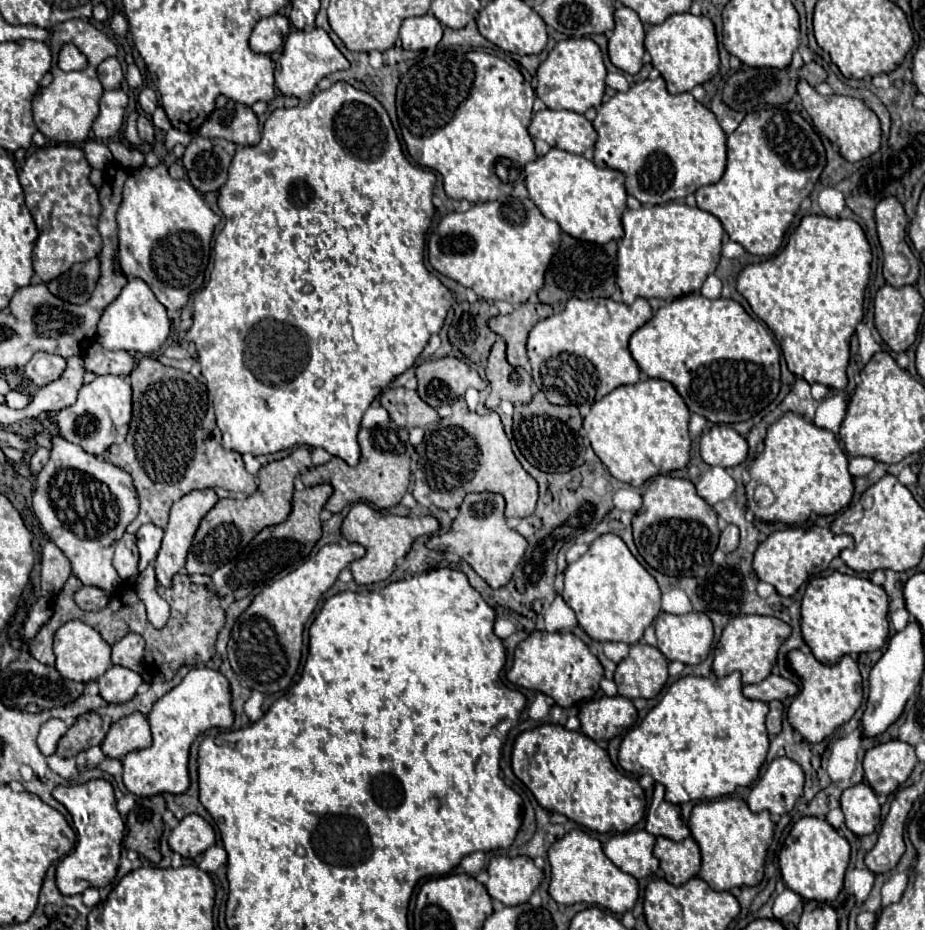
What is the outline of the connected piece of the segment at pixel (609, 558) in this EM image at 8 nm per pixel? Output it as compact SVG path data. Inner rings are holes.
M607 533L595 539L589 551L565 569L563 599L577 613L583 631L597 641L637 643L661 611L661 591L649 571L633 557L621 537Z

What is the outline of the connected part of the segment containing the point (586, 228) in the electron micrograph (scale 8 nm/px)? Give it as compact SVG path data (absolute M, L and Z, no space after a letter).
M553 147L547 155L529 163L525 167L525 175L529 199L547 219L557 221L559 227L571 237L591 243L607 243L623 237L621 215L627 209L623 173L599 169L593 161L587 161L581 155L573 155Z

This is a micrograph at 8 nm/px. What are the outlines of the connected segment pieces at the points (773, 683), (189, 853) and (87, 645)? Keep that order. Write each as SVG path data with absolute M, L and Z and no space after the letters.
M769 675L761 683L743 687L743 695L747 699L759 699L759 701L765 701L765 703L769 703L773 699L785 701L789 697L795 697L797 691L799 691L799 687L793 681L789 681L781 675Z
M199 815L183 817L169 837L171 851L181 853L183 857L189 857L189 859L197 857L199 853L209 849L213 843L215 843L213 827Z
M69 621L55 633L55 655L57 663L55 669L63 679L89 683L97 681L113 663L111 663L111 645L89 625L81 621Z

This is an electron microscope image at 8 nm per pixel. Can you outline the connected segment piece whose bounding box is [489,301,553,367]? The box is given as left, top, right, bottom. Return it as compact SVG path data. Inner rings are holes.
M527 301L527 303L521 303L519 307L515 307L513 313L497 315L489 321L489 329L507 341L507 361L511 365L523 367L529 361L527 349L525 349L527 335L537 321L541 321L549 315L553 315L551 305Z

